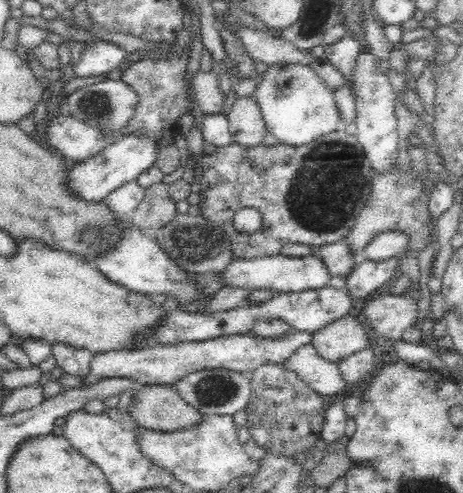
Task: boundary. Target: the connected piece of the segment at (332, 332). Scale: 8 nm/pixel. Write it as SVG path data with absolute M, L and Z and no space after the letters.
M355 312L332 321L312 334L311 343L319 357L336 364L370 344L370 337Z

